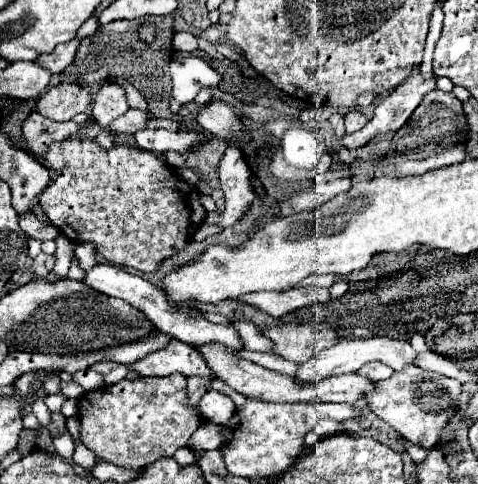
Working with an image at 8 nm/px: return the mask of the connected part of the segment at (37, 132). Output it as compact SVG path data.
M33 112L23 124L23 136L29 144L29 152L33 152L39 158L45 156L47 146L51 142L65 140L65 138L77 134L79 130L81 130L79 124L75 124L73 120L55 122L55 120L49 120L49 118L41 116L39 112Z

